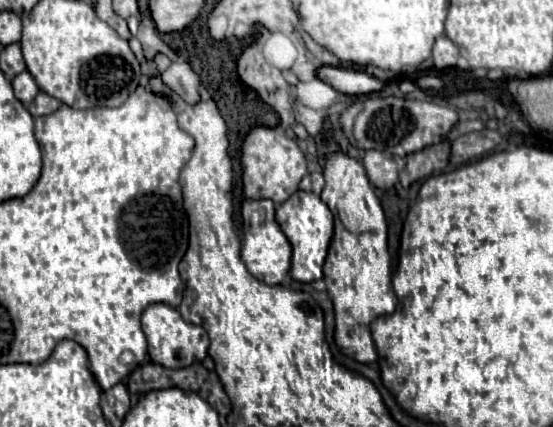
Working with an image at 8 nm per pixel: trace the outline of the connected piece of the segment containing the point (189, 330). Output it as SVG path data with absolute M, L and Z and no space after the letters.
M154 303L142 313L142 329L148 339L148 355L154 363L160 363L168 369L188 367L194 361L202 361L208 351L208 333L200 325L186 323L180 313L164 303Z

